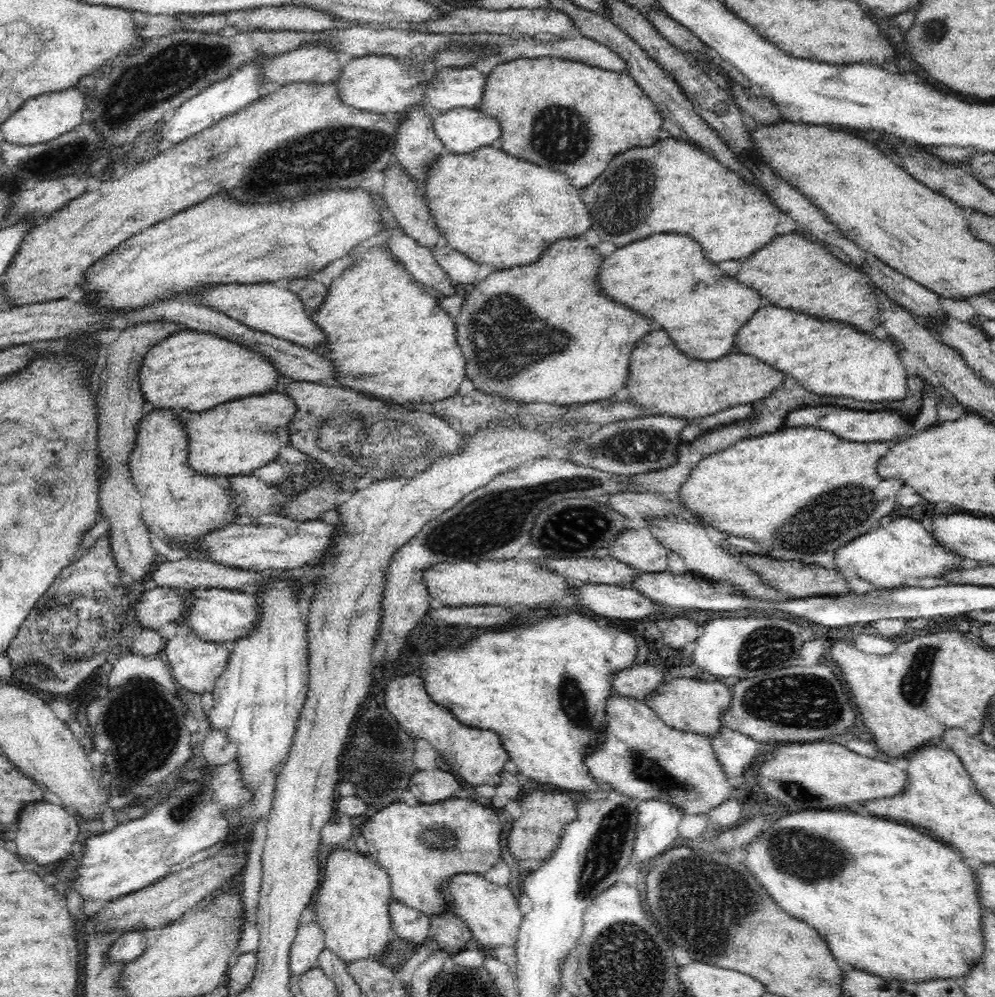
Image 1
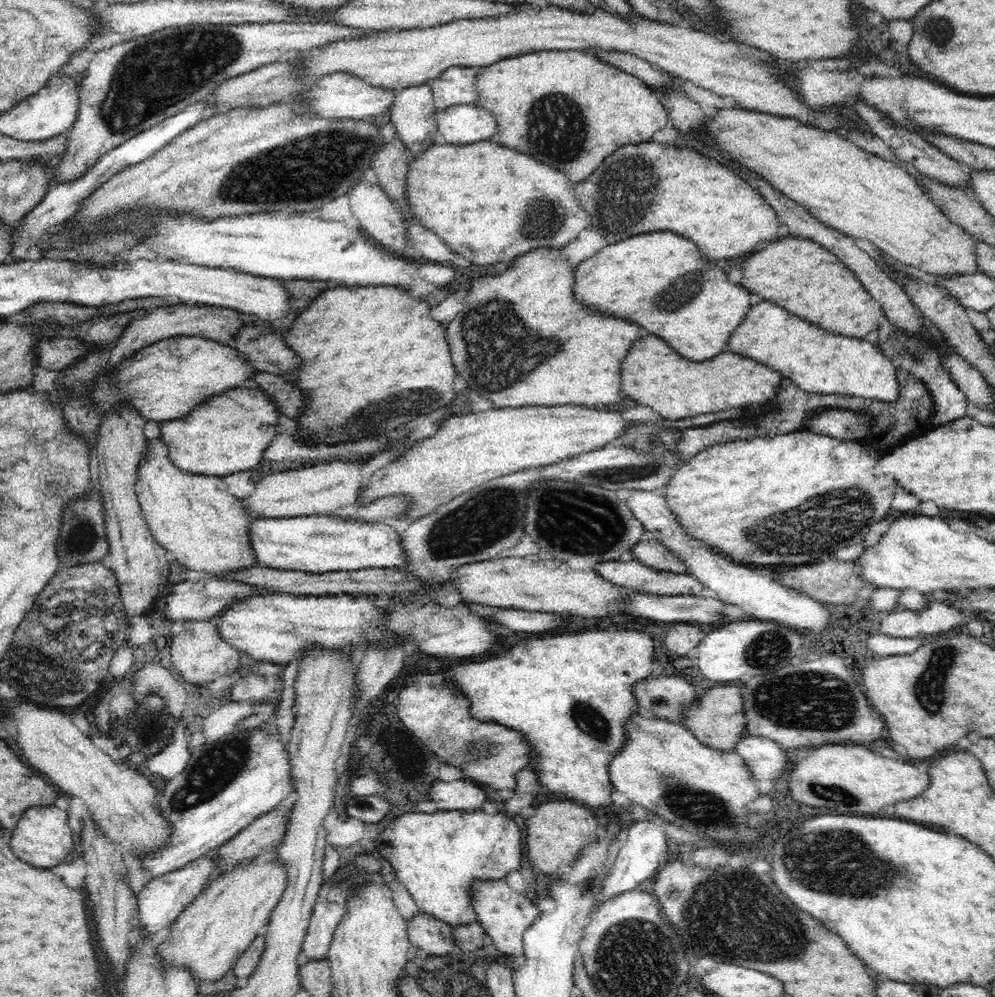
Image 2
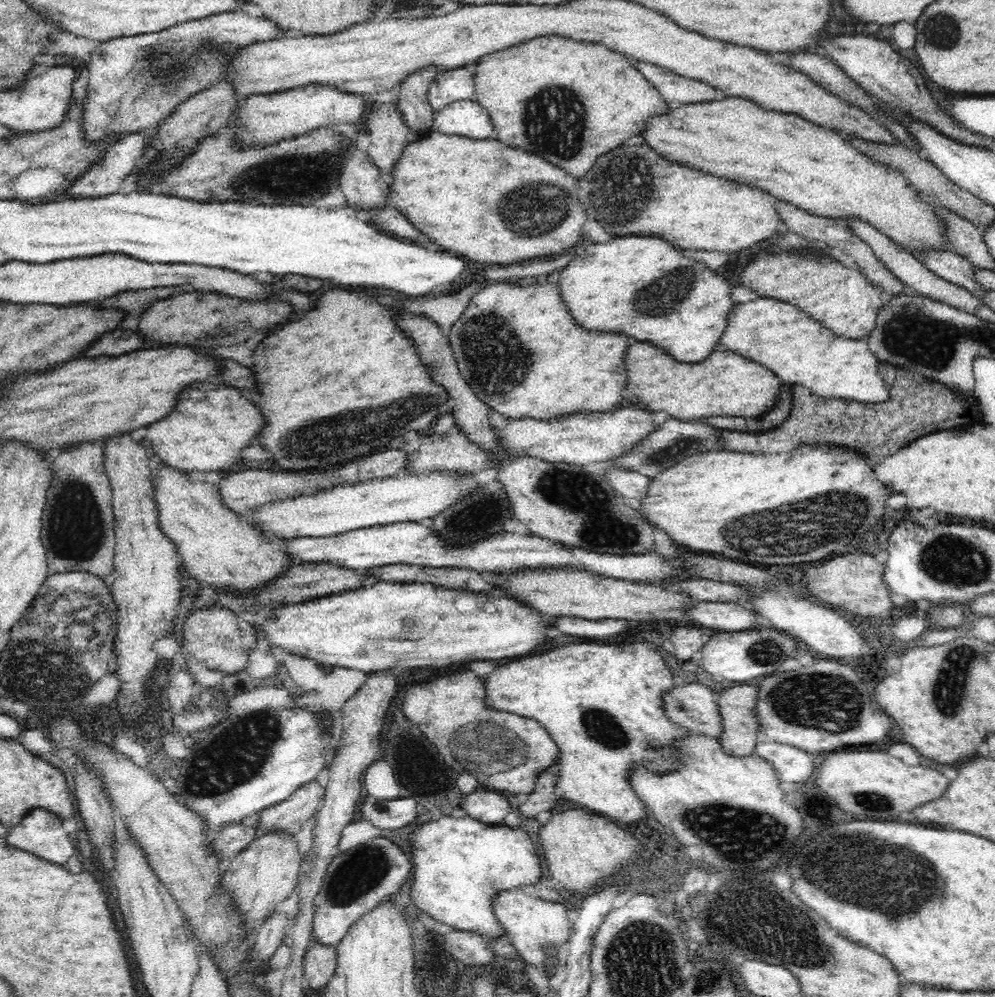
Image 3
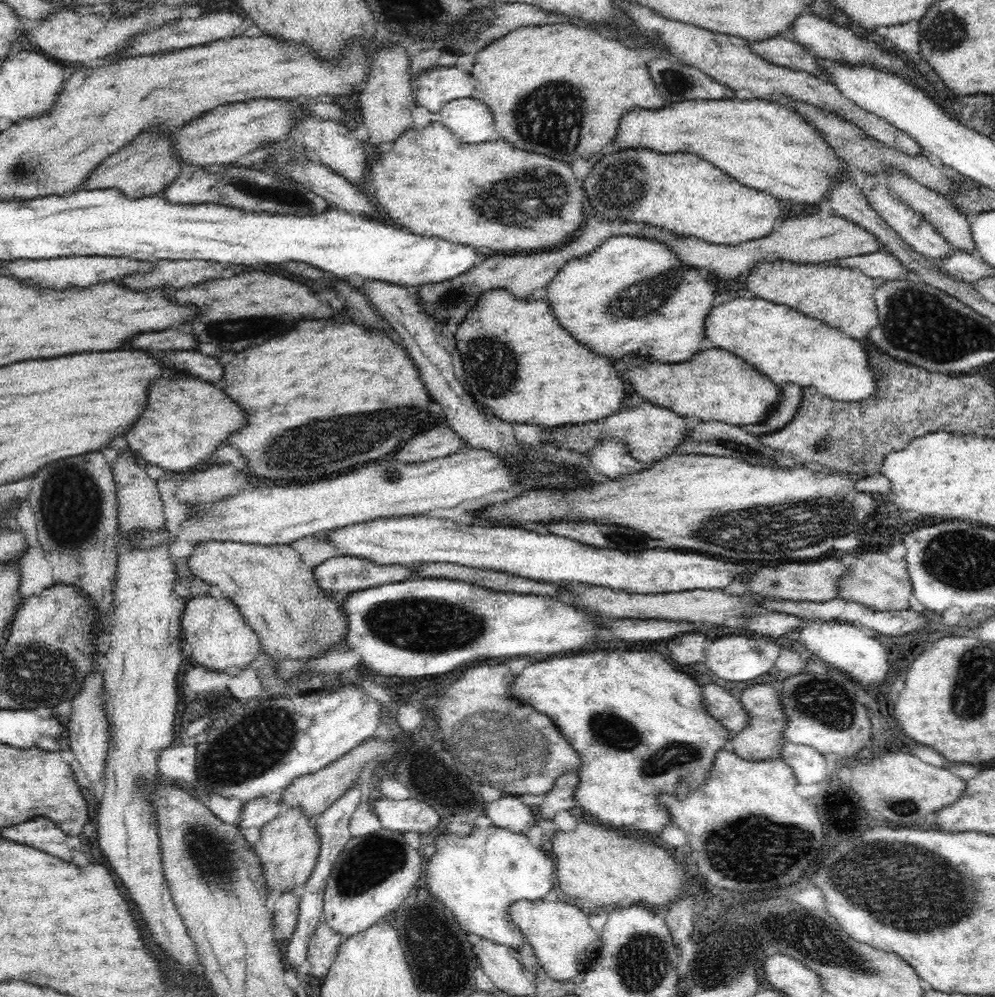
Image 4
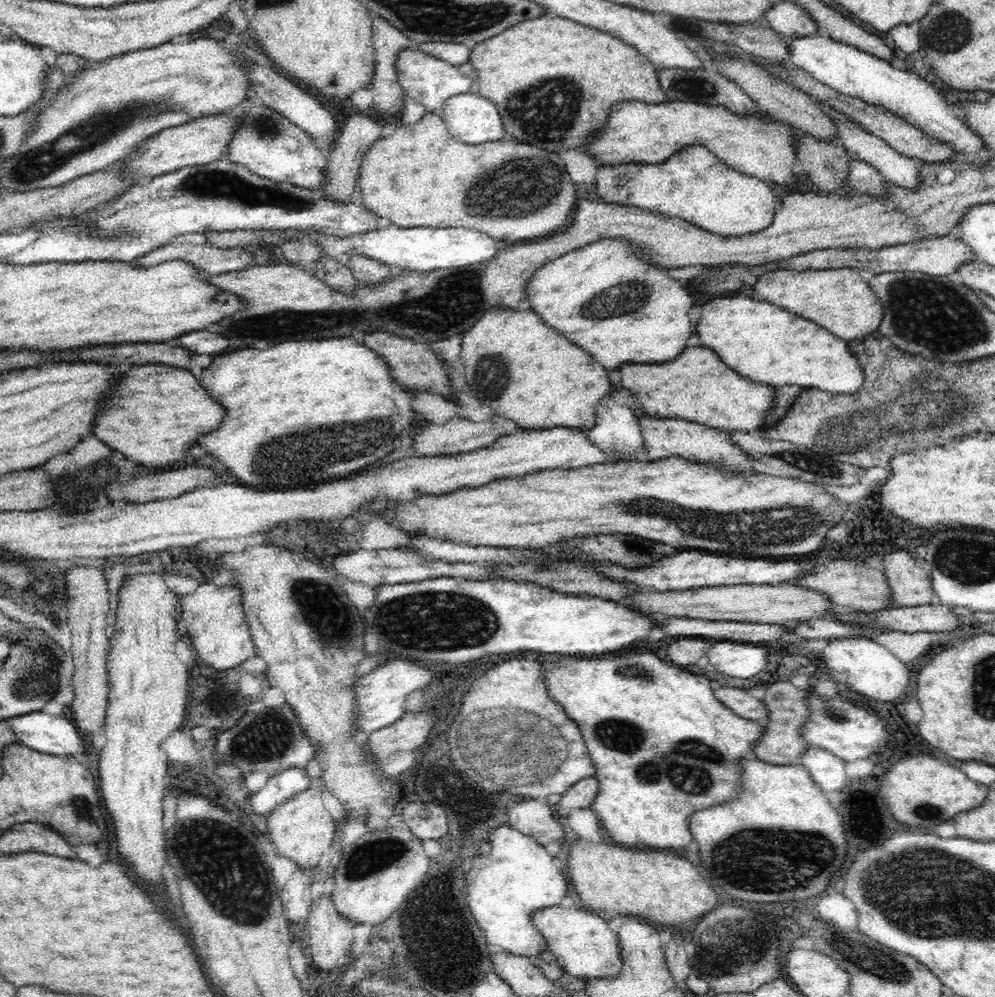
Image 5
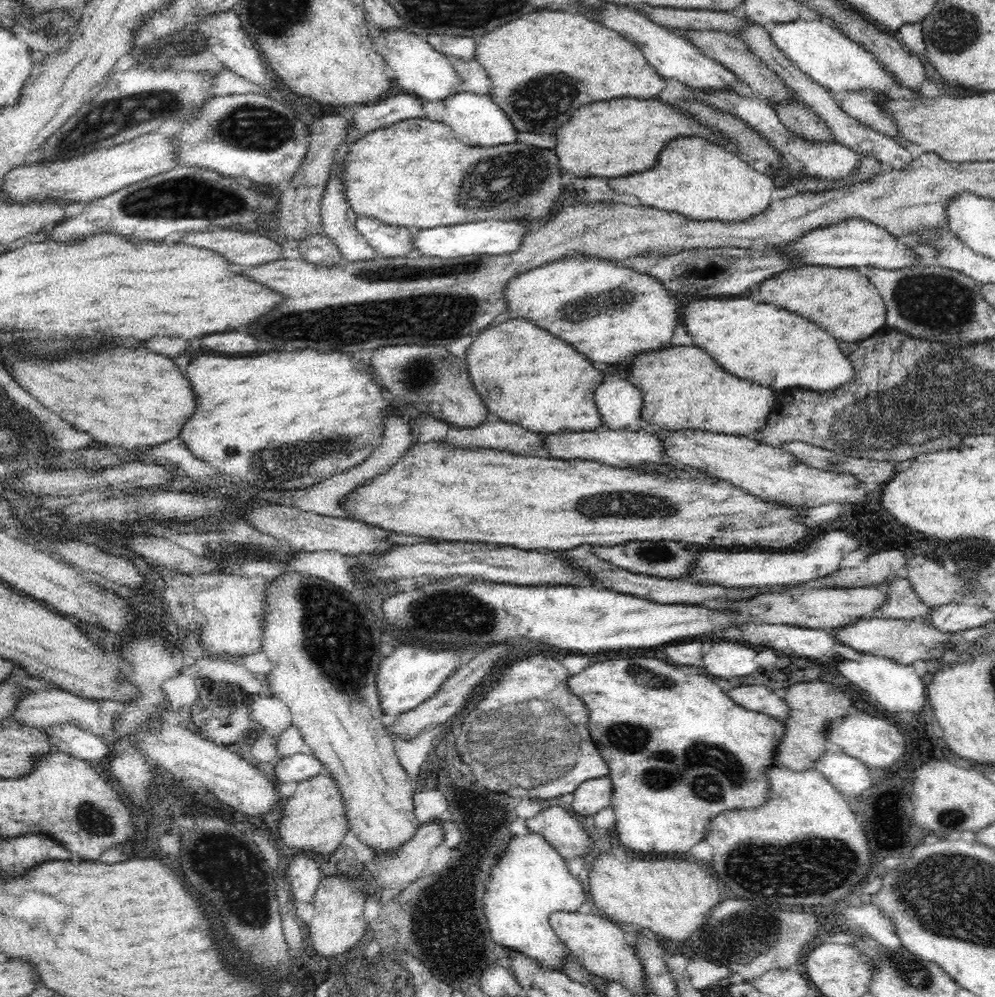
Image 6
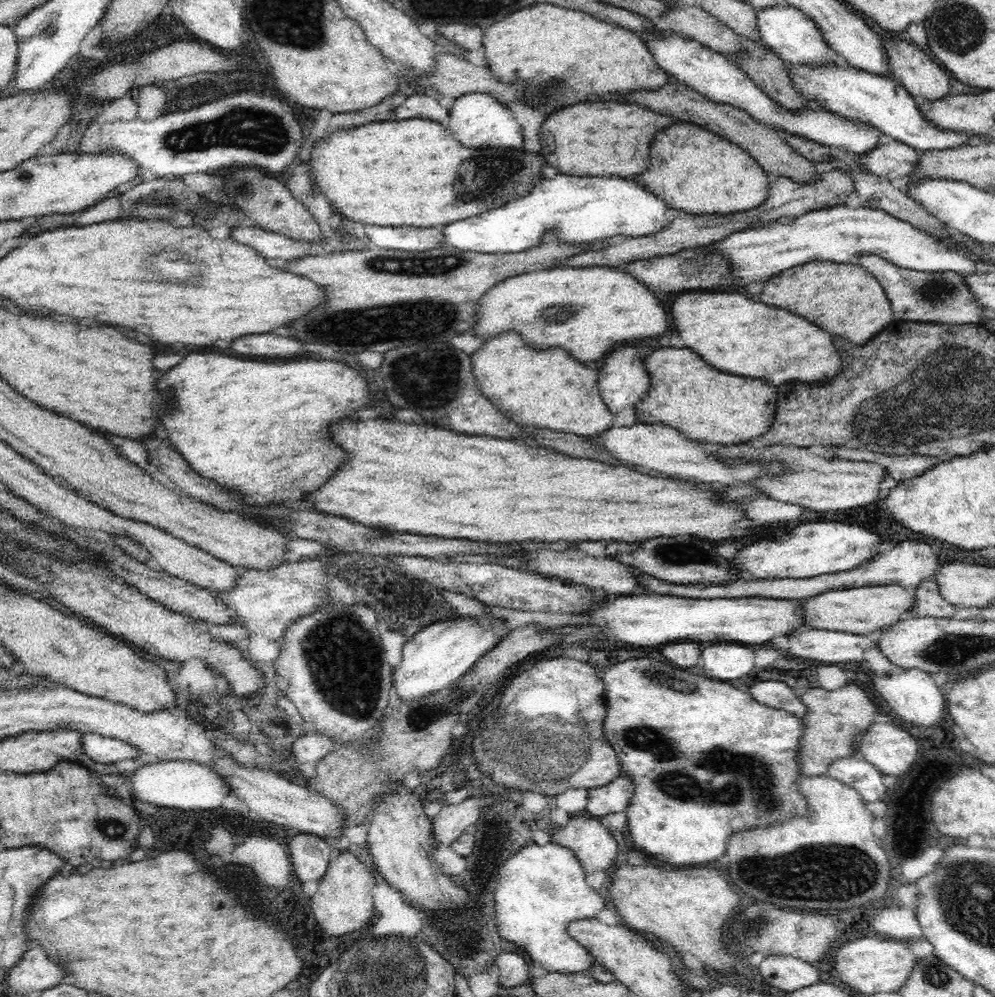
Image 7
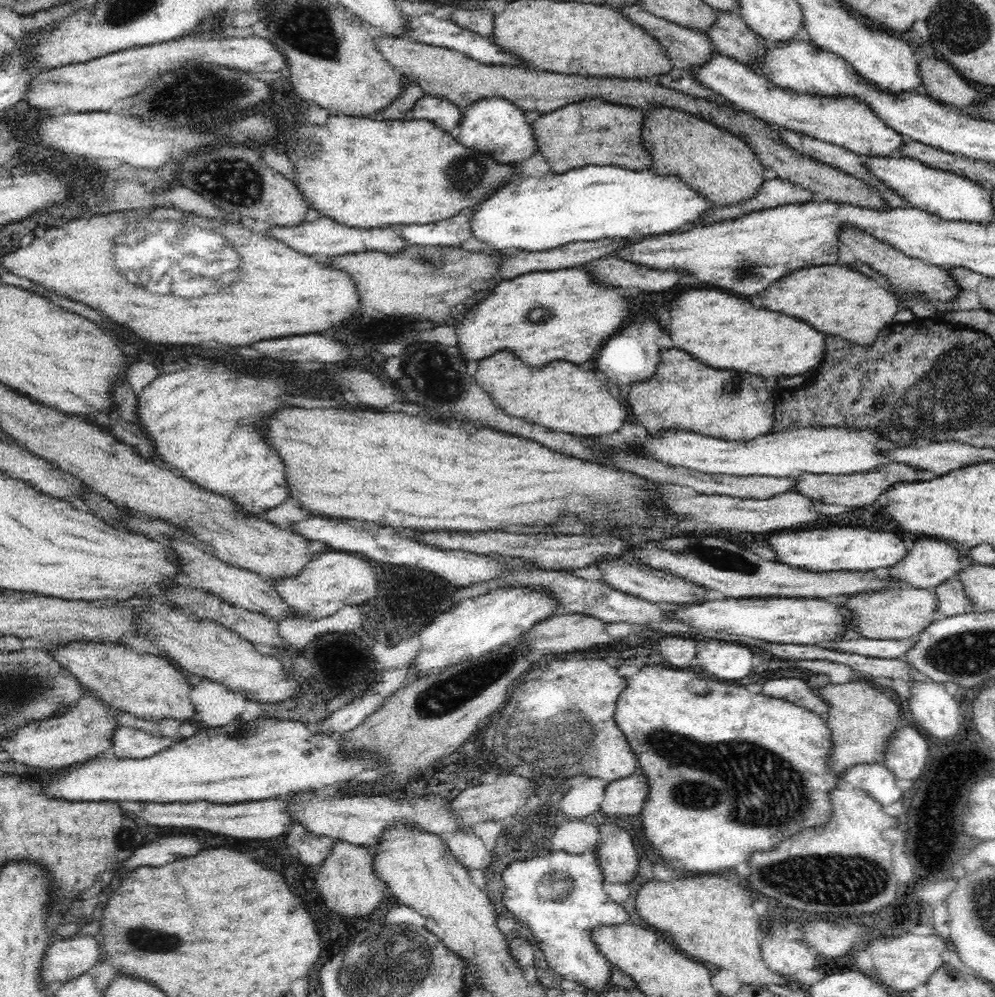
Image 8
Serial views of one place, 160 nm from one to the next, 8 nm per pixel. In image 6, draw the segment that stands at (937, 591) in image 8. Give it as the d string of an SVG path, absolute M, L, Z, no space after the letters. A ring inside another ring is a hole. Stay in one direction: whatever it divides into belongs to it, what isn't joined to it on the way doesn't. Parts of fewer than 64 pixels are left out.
M892 577L878 586L889 594L886 604L878 608L876 616L893 620L926 620L934 612L934 608L924 605L924 601L914 593L910 581L906 578Z

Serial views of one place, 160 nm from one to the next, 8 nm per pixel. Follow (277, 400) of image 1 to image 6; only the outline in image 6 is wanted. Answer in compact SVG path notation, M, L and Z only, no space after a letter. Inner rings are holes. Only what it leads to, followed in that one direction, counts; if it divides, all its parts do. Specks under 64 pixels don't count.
M6 332L10 336L4 336L2 348L6 350L6 362L10 372L16 376L18 384L26 388L42 406L48 408L72 424L76 430L88 432L102 445L118 446L124 450L142 450L148 446L158 446L168 440L178 438L178 432L182 432L183 424L190 420L195 408L195 393L188 379L178 369L174 360L152 352L145 344L136 344L130 348L124 346L110 346L102 348L98 352L90 354L78 354L68 356L62 360L32 360L10 354L12 344L16 344L16 338L12 332Z

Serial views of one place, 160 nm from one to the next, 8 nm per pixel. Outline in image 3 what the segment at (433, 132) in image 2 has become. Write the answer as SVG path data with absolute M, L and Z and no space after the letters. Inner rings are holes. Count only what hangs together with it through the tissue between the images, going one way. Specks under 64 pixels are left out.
M424 66L418 72L414 70L414 74L404 78L400 85L397 109L402 113L406 127L414 131L418 138L431 132L435 113L427 102L427 92L442 70L438 66Z

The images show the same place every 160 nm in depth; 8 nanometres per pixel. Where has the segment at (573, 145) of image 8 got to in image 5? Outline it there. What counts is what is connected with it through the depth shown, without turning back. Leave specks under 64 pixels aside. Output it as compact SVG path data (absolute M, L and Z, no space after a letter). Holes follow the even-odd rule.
M630 100L630 101L622 101L616 102L616 106L612 108L612 112L610 112L610 120L608 120L608 124L606 124L606 130L600 134L600 136L596 136L596 138L592 138L586 146L584 146L584 150L590 150L592 154L596 154L598 156L598 160L602 162L602 164L660 164L662 161L668 160L672 154L679 152L680 149L684 149L685 147L691 145L702 145L702 147L706 147L706 149L710 150L714 154L714 156L718 157L722 162L725 162L729 165L730 168L736 168L738 172L746 174L746 176L757 177L758 179L766 182L766 184L770 185L778 185L785 186L788 190L798 191L798 187L801 185L801 180L799 180L801 173L799 170L794 170L793 165L797 162L798 155L797 153L797 142L795 142L795 132L790 125L786 125L784 122L775 119L774 117L770 117L766 115L766 118L762 118L761 116L736 116L732 112L728 111L726 108L722 106L711 107L703 104L691 103L688 101L670 101L665 100L660 104L648 104L646 102L642 102L639 100Z

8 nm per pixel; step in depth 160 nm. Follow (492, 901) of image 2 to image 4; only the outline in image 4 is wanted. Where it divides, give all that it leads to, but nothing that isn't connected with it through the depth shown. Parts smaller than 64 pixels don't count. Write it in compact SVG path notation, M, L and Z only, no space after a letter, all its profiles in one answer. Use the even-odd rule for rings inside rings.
M519 900L509 908L513 923L525 934L527 943L534 949L543 972L552 980L570 981L574 976L585 972L590 963L596 959L598 947L601 947L601 934L590 927L588 912L580 906L572 906L562 901L527 901Z

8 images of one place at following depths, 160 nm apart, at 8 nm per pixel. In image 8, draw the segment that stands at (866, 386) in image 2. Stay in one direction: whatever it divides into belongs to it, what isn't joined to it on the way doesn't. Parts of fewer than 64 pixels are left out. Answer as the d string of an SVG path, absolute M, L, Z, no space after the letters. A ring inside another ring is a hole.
M686 287L680 296L672 300L672 328L670 336L674 346L686 350L696 360L712 366L712 368L730 368L738 372L758 374L758 376L798 376L802 372L810 372L822 364L822 356L826 356L826 342L824 334L810 328L808 324L794 320L792 316L782 316L780 312L770 312L756 308L742 298L730 296L718 290L690 290Z

